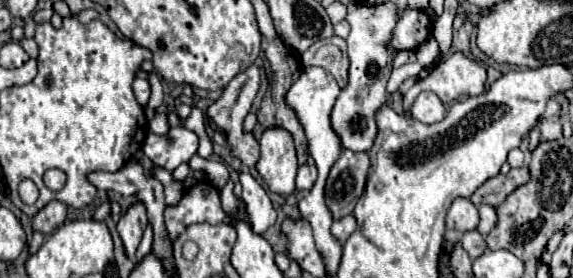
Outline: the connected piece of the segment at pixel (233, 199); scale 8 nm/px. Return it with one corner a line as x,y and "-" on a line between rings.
229,179
227,184
221,190
221,203
223,203
223,209
225,209
226,213
229,213
231,217
235,217
235,209
239,203
239,198
234,195
233,188
235,183

